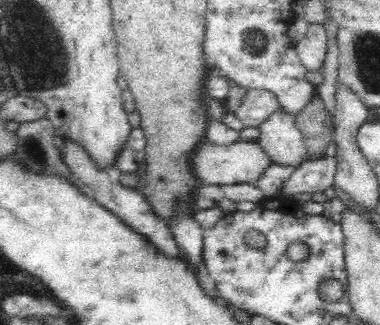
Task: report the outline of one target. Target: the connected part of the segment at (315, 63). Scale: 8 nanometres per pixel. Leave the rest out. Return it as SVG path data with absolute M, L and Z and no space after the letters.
M308 21L308 30L299 41L294 41L296 51L305 68L321 69L327 52L327 33L325 26L317 21Z

